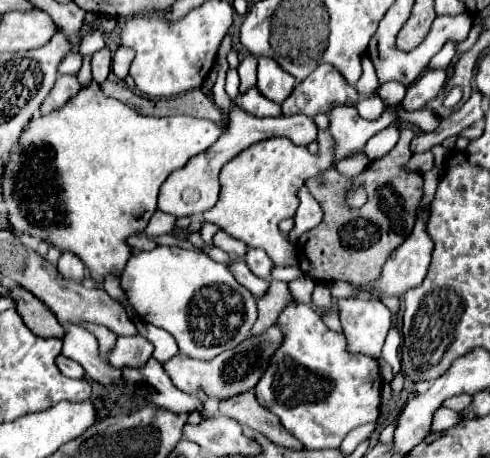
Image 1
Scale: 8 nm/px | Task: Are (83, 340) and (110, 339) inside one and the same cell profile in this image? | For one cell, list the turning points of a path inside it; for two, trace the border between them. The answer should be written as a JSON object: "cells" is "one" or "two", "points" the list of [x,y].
{"cells":"two","points":[[82,325],[86,330],[88,330],[88,332],[91,332],[96,337],[96,340],[99,344],[99,355],[103,358],[103,361],[107,361]]}

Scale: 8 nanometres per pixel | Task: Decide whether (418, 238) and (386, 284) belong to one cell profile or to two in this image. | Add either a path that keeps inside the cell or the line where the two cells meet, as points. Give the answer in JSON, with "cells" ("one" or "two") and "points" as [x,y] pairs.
{"cells":"one","points":[[398,261]]}

